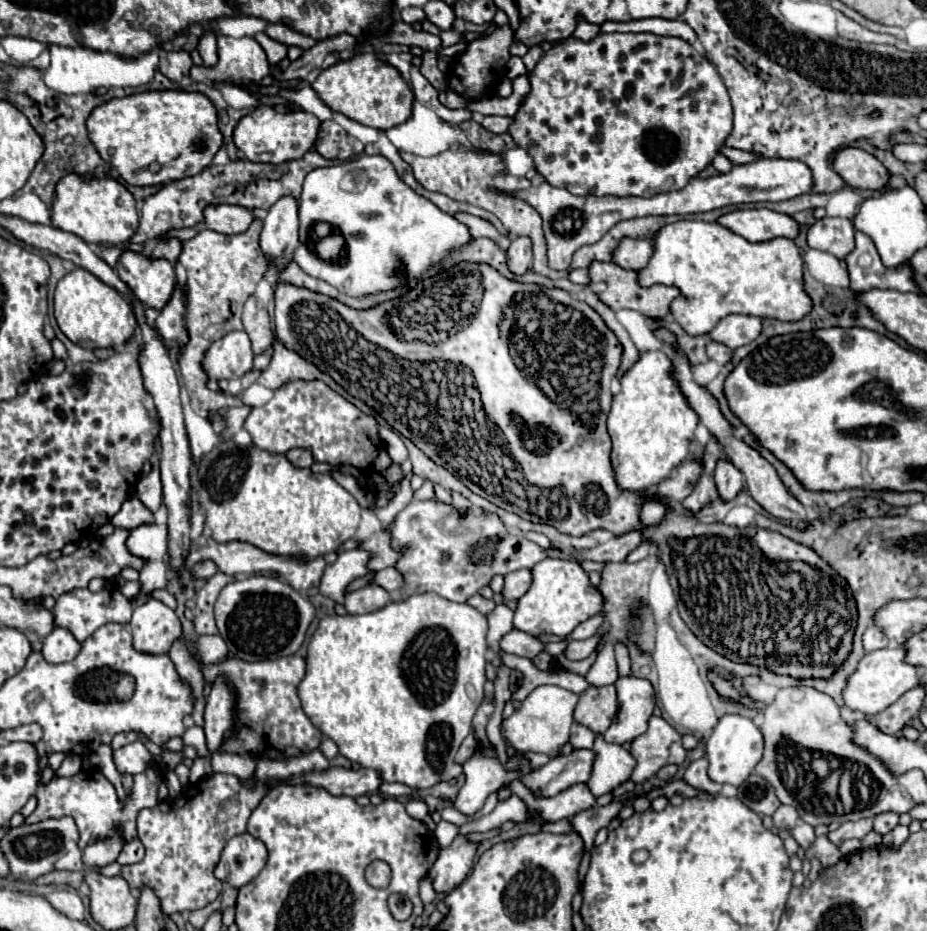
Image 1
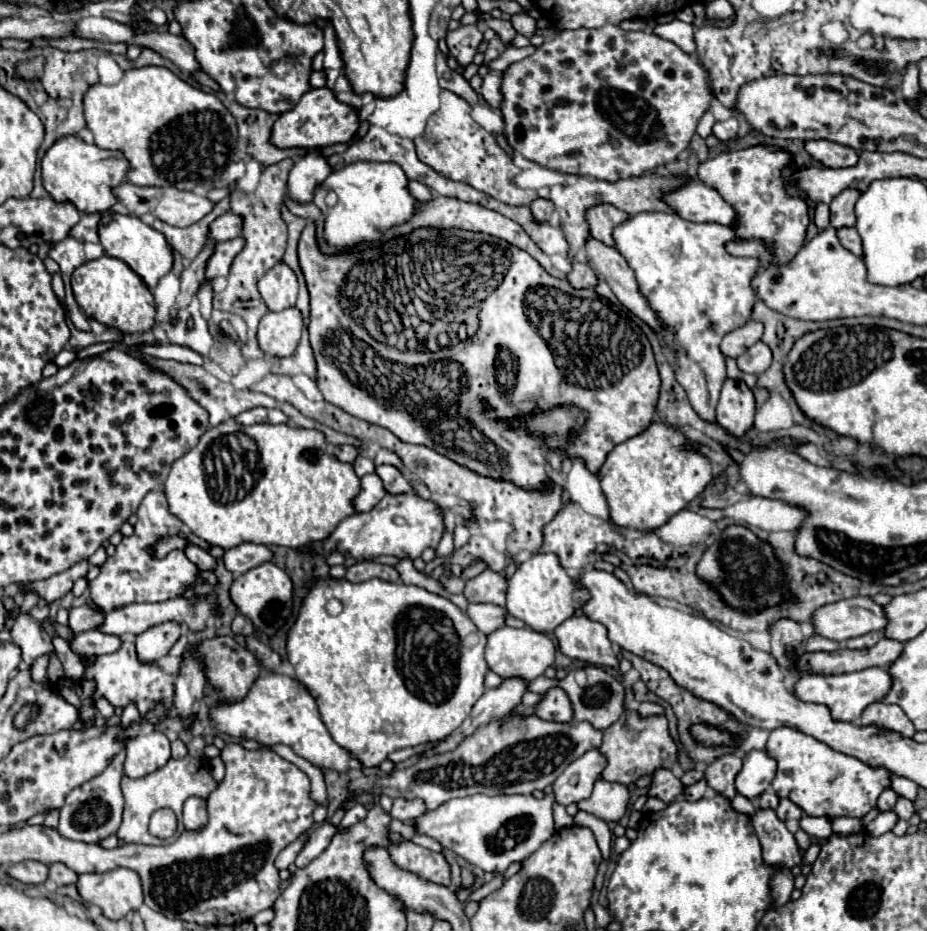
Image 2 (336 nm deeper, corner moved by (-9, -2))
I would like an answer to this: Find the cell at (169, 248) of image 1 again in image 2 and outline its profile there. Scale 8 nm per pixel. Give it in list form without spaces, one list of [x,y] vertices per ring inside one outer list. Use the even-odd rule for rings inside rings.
[[[231,212],[213,220],[209,224],[209,230],[207,230],[207,236],[215,242],[225,242],[231,238],[237,238],[239,234],[241,234],[241,218],[231,214]]]

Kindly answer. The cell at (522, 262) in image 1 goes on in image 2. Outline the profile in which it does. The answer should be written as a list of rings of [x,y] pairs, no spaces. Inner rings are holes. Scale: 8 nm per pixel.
[[[537,198],[535,202],[531,202],[531,214],[535,216],[535,220],[539,222],[549,222],[551,220],[551,214],[553,214],[553,204],[549,200],[543,200],[543,198]]]

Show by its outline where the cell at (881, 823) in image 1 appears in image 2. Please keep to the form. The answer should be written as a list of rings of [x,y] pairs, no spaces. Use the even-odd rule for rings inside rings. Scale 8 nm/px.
[[[885,790],[885,792],[879,796],[877,808],[879,808],[879,812],[887,812],[887,810],[893,810],[893,808],[895,808],[895,802],[897,802],[897,794],[895,794],[893,790]]]

